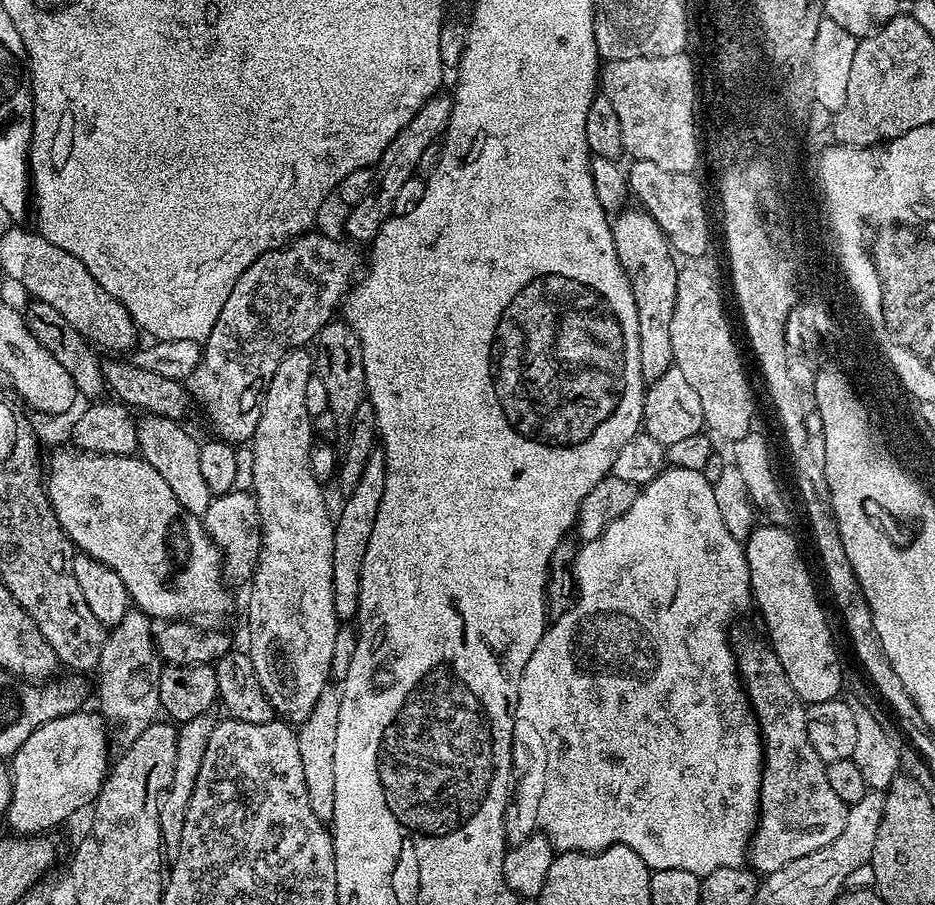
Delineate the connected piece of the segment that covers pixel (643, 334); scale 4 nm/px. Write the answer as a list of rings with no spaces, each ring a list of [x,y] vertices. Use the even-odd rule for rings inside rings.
[[[643,210],[628,211],[621,211],[611,221],[612,237],[638,310],[638,358],[642,361],[642,374],[645,381],[651,382],[666,374],[666,370],[674,364],[670,346],[670,318],[674,318],[678,264],[672,261],[672,246],[652,215]]]

